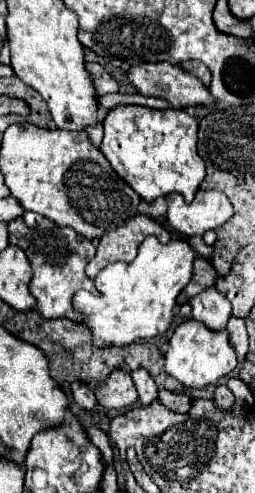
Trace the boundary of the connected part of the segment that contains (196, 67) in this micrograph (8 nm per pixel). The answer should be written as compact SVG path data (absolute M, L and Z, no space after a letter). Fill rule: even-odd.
M192 62L192 74L196 74L196 76L202 80L202 84L204 84L204 86L208 86L208 84L210 84L210 78L212 78L210 68L208 68L208 66L204 66L202 62Z

